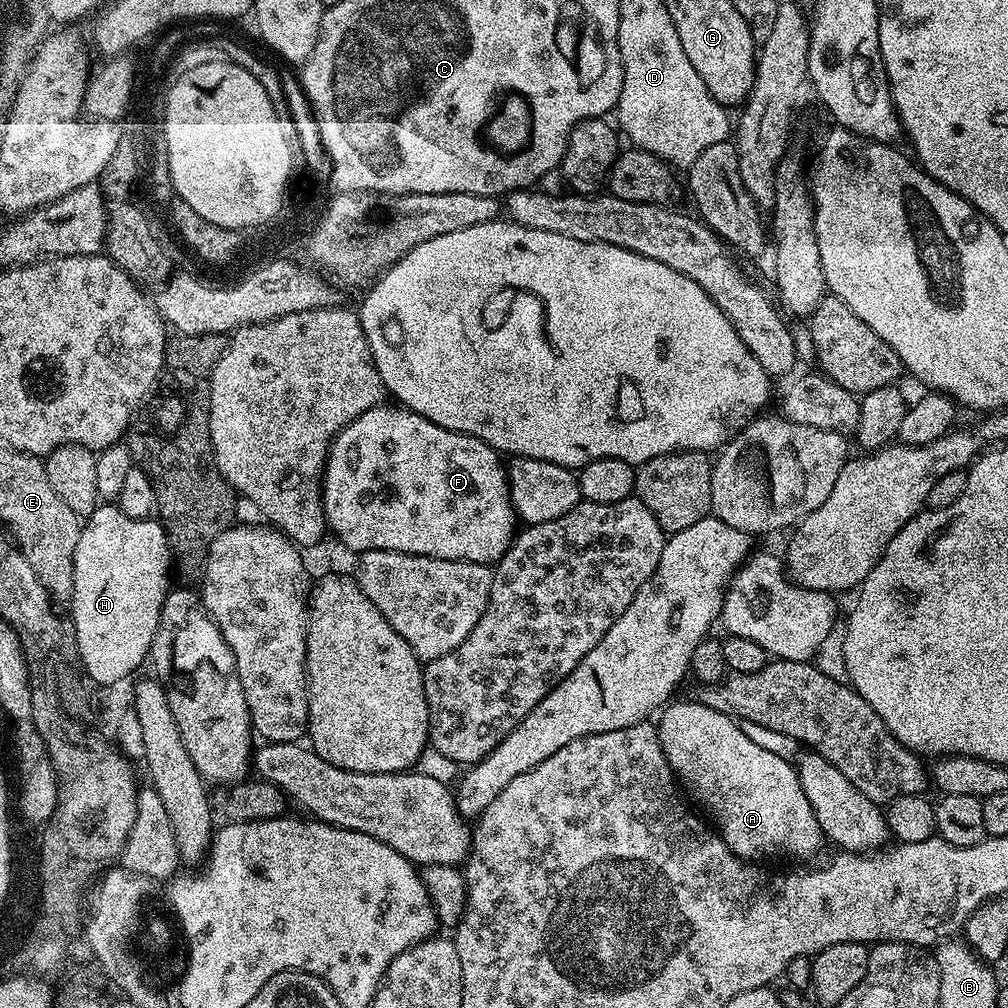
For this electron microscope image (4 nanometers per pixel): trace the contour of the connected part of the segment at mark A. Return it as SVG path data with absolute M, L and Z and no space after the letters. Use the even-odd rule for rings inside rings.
M695 699L680 700L669 703L667 707L659 713L658 731L660 733L660 745L666 754L666 762L672 768L672 775L685 789L686 787L692 791L692 796L712 815L711 823L718 826L718 831L723 836L726 846L730 846L730 850L734 850L736 856L742 856L745 860L753 862L759 861L759 856L812 856L819 850L822 845L822 833L818 826L818 818L814 818L814 810L810 810L810 802L806 802L806 794L802 794L802 786L800 779L796 773L795 767L787 759L779 756L778 753L770 753L769 750L762 749L761 746L755 745L749 738L739 729L737 721L733 717L722 714L718 710L710 710L710 706L701 704Z

